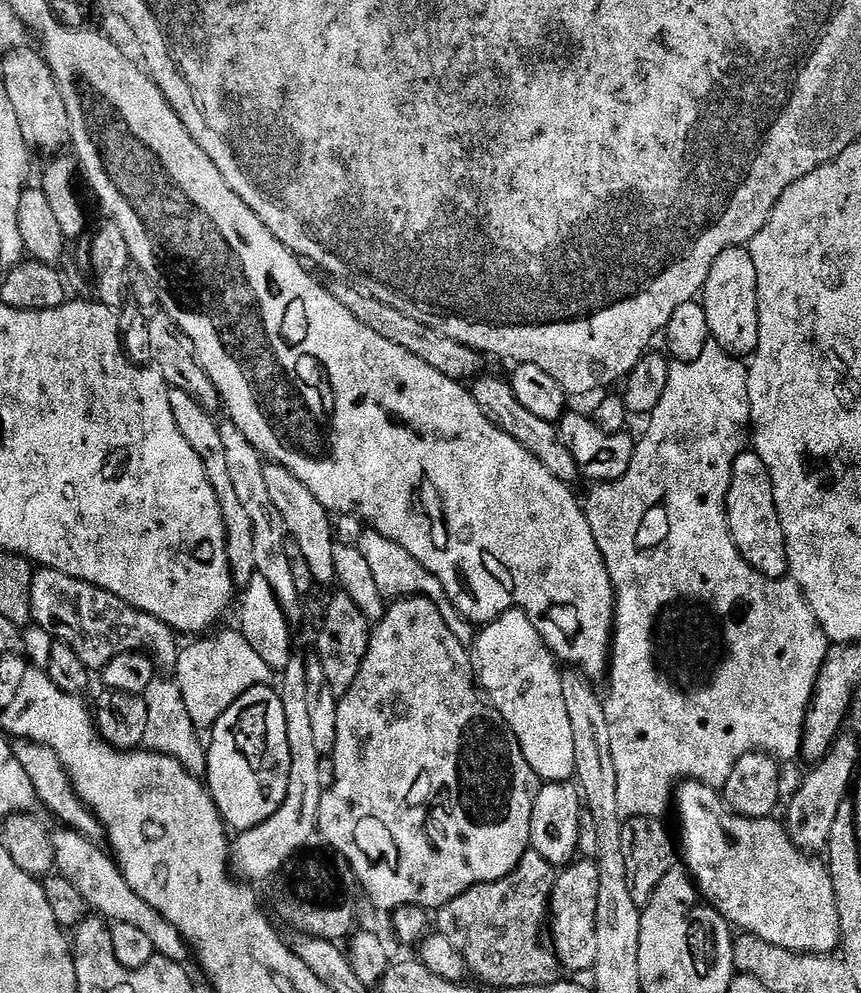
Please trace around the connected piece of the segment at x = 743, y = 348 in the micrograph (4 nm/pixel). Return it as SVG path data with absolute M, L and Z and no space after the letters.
M747 247L727 248L714 258L702 289L702 307L711 339L737 358L751 357L758 342L758 274Z

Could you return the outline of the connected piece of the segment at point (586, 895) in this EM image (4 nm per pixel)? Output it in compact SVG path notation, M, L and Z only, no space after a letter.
M593 859L577 862L567 865L556 877L549 904L550 940L565 971L584 972L591 971L598 958L597 910L601 874L599 863Z

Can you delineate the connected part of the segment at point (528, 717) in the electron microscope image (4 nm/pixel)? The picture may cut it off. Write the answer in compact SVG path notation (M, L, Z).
M521 608L509 609L479 632L481 633L470 652L473 675L479 689L514 734L529 769L534 774L536 772L544 782L569 781L575 775L576 751L566 700L562 695L562 674L557 668L559 665L555 656L549 651L532 620Z

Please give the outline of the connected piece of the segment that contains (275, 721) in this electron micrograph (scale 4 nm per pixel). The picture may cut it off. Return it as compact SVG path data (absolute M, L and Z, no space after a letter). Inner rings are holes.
M268 684L246 690L218 718L210 729L210 735L212 741L207 741L206 744L206 787L212 793L212 800L223 816L225 825L229 829L236 828L237 833L242 833L266 822L282 806L290 777L291 756L287 741L286 715L279 691Z

